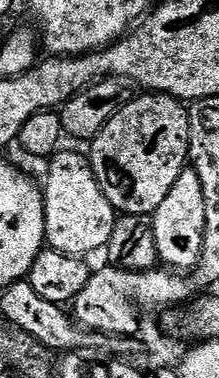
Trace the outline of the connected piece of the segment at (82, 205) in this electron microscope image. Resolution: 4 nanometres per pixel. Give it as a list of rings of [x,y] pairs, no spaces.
[[[58,151],[48,162],[49,174],[43,181],[45,199],[45,240],[48,248],[73,257],[86,258],[109,244],[119,216],[97,181],[90,158],[83,152]]]

